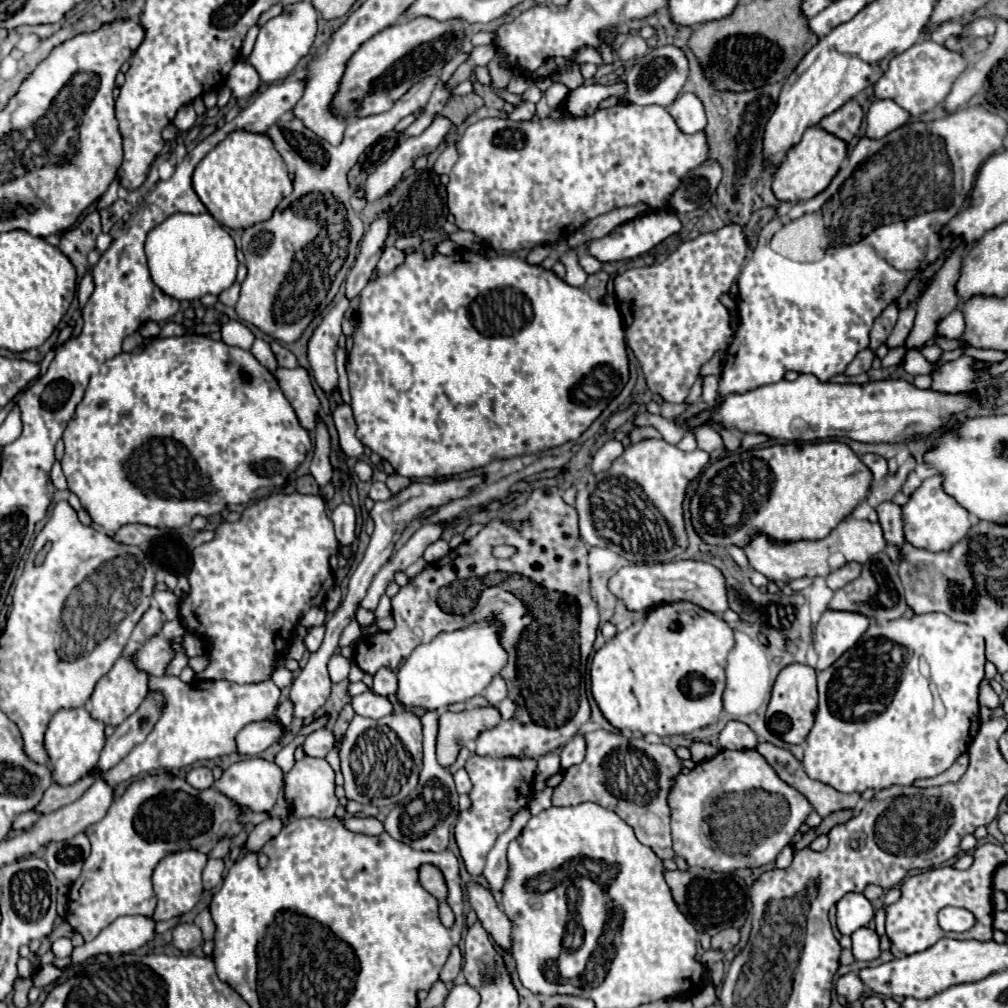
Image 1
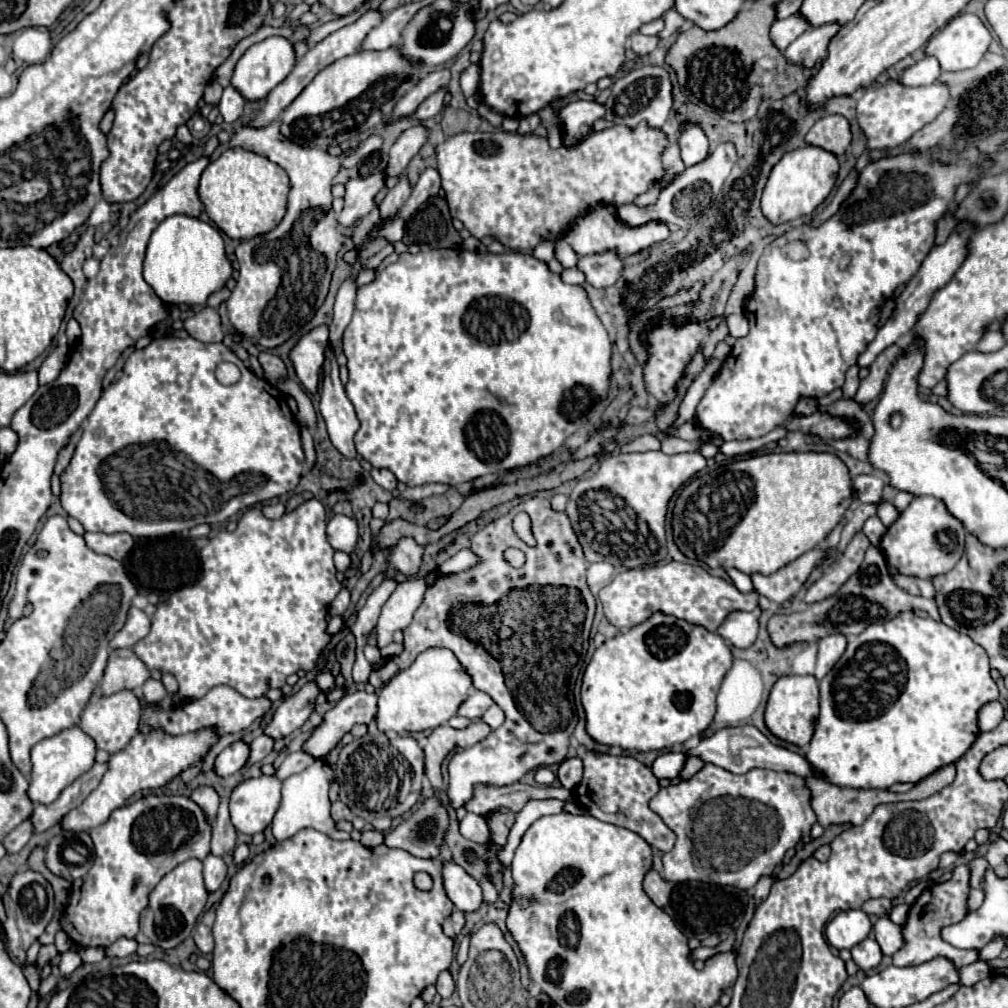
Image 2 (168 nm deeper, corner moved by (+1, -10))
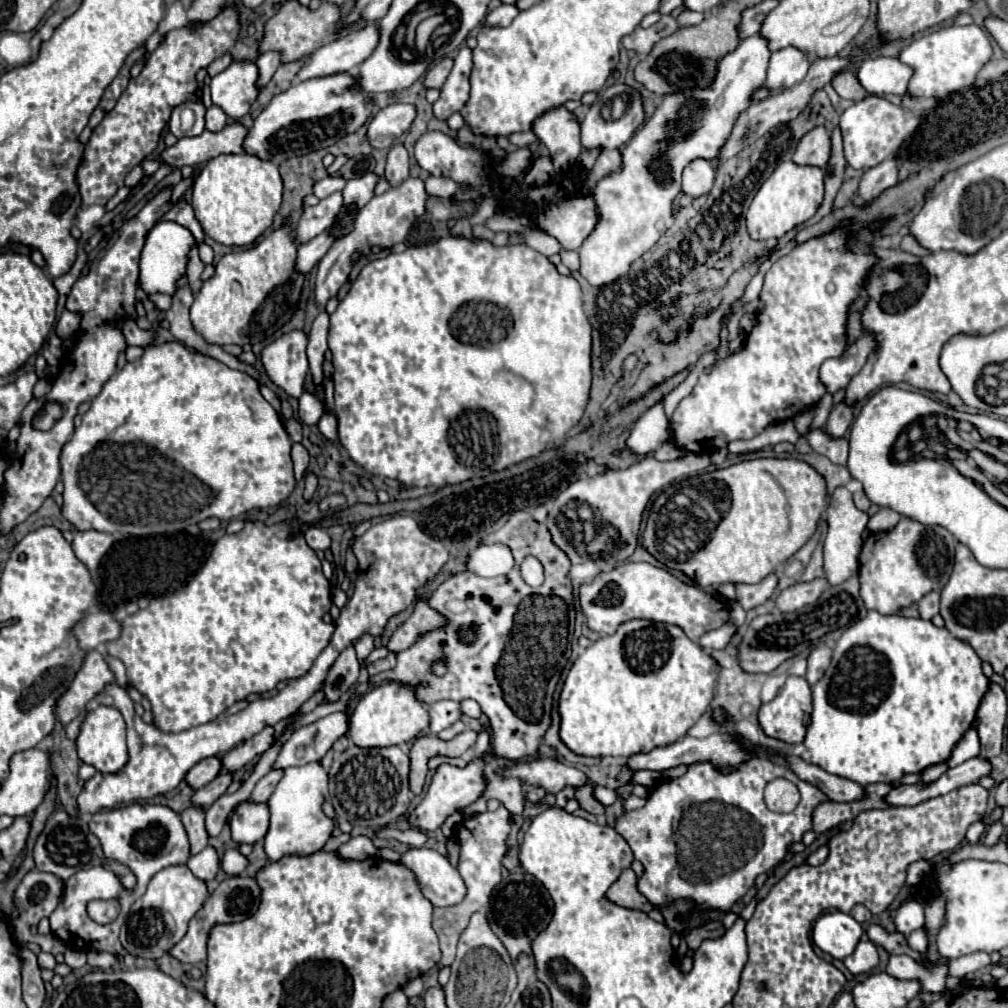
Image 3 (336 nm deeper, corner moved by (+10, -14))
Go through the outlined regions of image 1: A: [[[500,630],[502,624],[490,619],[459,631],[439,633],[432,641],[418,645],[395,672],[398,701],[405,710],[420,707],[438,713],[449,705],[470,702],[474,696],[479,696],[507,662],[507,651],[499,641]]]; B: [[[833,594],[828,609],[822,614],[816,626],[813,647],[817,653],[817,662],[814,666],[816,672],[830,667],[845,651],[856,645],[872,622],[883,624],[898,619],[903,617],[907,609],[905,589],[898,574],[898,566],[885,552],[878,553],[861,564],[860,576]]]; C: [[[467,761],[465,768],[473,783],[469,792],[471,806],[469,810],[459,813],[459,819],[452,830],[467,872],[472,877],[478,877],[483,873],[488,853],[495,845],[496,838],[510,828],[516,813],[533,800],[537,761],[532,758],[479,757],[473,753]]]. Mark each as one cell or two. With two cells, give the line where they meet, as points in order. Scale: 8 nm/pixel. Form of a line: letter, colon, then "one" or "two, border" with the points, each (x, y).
A: one
B: two, border (827, 610), (859, 612), (868, 616), (873, 621)
C: one

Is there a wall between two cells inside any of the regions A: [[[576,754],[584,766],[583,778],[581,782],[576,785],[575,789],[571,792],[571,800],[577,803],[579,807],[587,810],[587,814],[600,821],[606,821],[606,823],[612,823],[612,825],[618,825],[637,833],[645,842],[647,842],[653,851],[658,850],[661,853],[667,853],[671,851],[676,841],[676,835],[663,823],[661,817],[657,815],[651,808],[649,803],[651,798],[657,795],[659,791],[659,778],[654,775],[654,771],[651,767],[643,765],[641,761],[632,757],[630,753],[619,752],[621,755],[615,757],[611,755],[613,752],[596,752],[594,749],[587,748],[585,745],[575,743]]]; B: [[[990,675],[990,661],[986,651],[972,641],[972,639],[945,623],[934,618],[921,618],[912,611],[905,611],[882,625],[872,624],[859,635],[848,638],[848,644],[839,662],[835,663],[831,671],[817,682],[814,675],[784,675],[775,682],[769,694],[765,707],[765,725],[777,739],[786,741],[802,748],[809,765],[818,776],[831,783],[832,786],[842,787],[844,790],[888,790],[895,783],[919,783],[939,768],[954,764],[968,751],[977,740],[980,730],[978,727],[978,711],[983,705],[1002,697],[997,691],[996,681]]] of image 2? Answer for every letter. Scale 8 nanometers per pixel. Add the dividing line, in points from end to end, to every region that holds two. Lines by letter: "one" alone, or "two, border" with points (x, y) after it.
A: one
B: two, border (818, 682), (819, 712), (814, 722), (813, 734), (806, 749)

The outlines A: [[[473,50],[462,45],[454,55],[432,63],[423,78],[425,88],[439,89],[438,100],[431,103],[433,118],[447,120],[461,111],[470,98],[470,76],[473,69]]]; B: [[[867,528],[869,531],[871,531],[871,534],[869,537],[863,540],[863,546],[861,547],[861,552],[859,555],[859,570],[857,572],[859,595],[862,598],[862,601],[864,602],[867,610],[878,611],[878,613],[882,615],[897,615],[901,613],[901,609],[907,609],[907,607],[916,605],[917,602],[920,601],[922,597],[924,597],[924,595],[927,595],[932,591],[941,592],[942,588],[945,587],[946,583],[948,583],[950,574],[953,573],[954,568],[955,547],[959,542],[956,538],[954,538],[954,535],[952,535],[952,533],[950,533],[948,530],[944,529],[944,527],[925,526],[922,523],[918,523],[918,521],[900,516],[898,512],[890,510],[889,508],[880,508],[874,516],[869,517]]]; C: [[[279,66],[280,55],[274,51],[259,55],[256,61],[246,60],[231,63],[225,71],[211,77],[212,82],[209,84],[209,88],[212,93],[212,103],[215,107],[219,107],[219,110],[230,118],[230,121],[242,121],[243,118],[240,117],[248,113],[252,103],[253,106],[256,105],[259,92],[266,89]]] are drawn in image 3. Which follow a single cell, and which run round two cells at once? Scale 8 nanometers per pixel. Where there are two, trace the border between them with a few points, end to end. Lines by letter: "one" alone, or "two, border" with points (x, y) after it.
A: two, border (453, 55), (453, 64), (440, 89)
B: two, border (901, 516), (889, 530), (871, 533)
C: two, border (255, 61), (257, 69), (255, 87), (259, 91)

